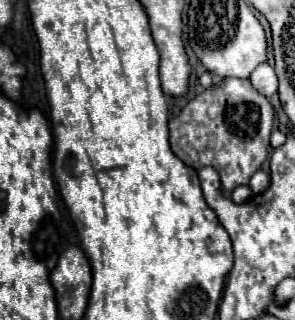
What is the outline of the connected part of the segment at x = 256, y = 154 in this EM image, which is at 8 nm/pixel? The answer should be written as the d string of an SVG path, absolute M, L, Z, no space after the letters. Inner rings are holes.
M223 79L219 85L213 85L193 97L179 115L173 115L169 121L169 141L173 153L183 159L187 165L201 169L205 165L213 165L221 177L221 191L229 193L239 185L247 185L251 175L261 169L267 159L269 135L273 129L273 107L267 97L257 93L249 79Z

